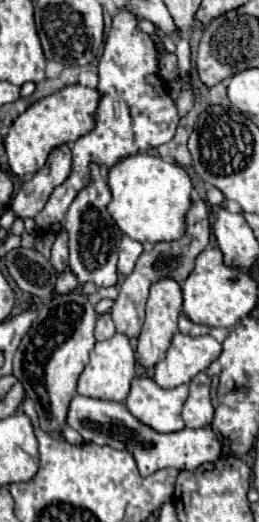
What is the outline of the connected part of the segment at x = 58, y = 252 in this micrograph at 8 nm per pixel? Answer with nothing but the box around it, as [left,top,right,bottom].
[49,229,69,273]

